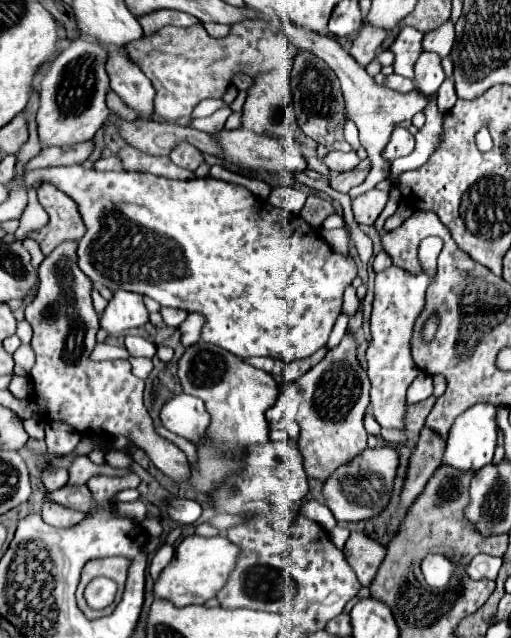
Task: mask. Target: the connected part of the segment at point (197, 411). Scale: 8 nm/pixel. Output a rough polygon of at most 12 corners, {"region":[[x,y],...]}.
{"region":[[182,391],[164,403],[160,421],[196,443],[208,427],[202,399]]}

